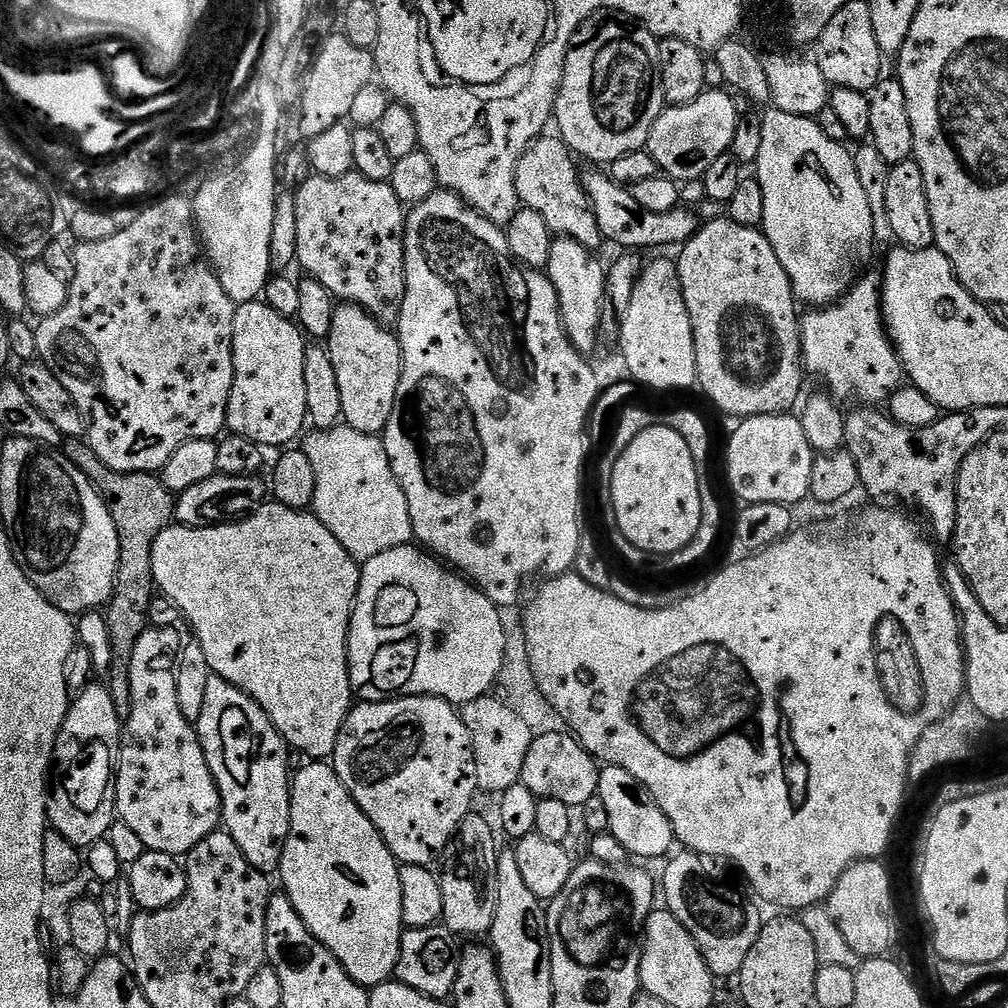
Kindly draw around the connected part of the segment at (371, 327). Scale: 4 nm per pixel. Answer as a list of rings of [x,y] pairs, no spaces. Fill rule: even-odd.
[[[337,303],[334,326],[326,347],[338,374],[338,391],[342,394],[342,420],[345,425],[362,434],[380,436],[390,422],[398,394],[402,370],[400,341],[395,331],[387,332],[385,325],[357,304]]]

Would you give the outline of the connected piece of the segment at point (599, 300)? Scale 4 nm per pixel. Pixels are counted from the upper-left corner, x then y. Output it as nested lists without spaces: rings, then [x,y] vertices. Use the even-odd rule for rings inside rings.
[[[556,238],[552,241],[546,269],[546,274],[558,294],[564,333],[581,354],[594,351],[596,343],[602,339],[600,323],[602,322],[602,310],[606,303],[606,264],[605,262],[603,264],[596,255],[593,249],[582,246],[576,240]]]

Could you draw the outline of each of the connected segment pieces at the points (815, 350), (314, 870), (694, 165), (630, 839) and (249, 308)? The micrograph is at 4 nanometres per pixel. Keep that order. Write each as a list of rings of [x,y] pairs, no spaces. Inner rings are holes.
[[[879,271],[871,272],[861,275],[839,300],[805,311],[800,322],[800,355],[805,373],[817,376],[837,401],[856,400],[852,402],[860,406],[883,405],[906,380],[880,308],[882,276]]]
[[[308,762],[305,768],[300,768],[297,772],[295,769],[290,780],[290,791],[292,794],[290,798],[290,834],[286,838],[286,846],[278,873],[278,879],[284,883],[283,895],[288,896],[294,910],[298,910],[298,918],[302,918],[302,922],[306,922],[306,930],[310,930],[310,934],[314,934],[314,938],[318,938],[318,942],[322,942],[322,946],[326,946],[326,950],[330,950],[330,954],[334,954],[334,958],[338,958],[338,962],[344,967],[346,974],[350,974],[350,978],[354,978],[354,982],[358,982],[371,990],[378,984],[391,981],[396,971],[396,963],[400,953],[400,939],[403,938],[406,931],[402,918],[401,865],[386,846],[384,839],[378,834],[374,822],[370,822],[370,818],[366,818],[366,814],[360,809],[358,802],[354,802],[350,790],[346,790],[346,786],[338,778],[338,774],[331,763]]]
[[[706,90],[694,102],[674,104],[665,107],[650,130],[646,151],[651,154],[657,169],[671,180],[703,181],[706,170],[724,152],[729,151],[734,142],[736,104],[724,90]]]
[[[601,767],[598,795],[602,798],[602,803],[606,805],[606,814],[610,817],[608,832],[614,838],[618,838],[618,842],[622,842],[629,857],[640,862],[648,862],[644,860],[656,860],[664,855],[667,857],[673,851],[672,827],[666,814],[662,814],[662,806],[654,802],[654,798],[642,786],[642,782],[634,778],[634,774],[629,774],[621,768]]]
[[[263,299],[236,305],[232,343],[234,386],[230,390],[226,425],[231,435],[250,438],[250,442],[271,450],[291,445],[288,443],[305,431],[309,423],[304,373],[305,347],[306,337],[299,323],[278,314],[278,310],[265,304]]]

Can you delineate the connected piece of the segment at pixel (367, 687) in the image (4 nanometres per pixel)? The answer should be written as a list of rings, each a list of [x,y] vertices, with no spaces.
[[[415,543],[394,546],[394,550],[386,550],[386,554],[378,554],[363,561],[356,608],[352,612],[348,631],[348,669],[353,693],[357,697],[367,698],[374,704],[383,700],[398,700],[401,696],[437,696],[439,700],[446,700],[453,706],[463,706],[489,695],[497,687],[500,672],[508,655],[510,636],[509,633],[504,633],[504,620],[500,616],[503,616],[501,609],[497,608],[494,602],[490,602],[485,592],[480,591],[475,584],[457,574],[451,567],[445,566],[431,552]]]

